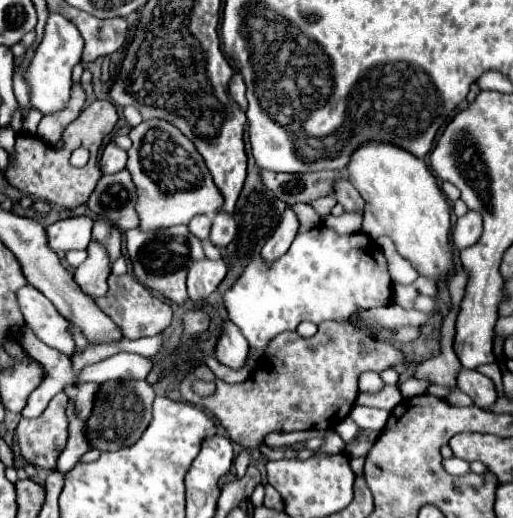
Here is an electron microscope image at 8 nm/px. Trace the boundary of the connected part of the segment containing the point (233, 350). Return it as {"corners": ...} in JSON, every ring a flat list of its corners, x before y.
{"corners":[[226,321,226,327,222,327,222,335,218,337,218,347,216,347,216,359,232,369,242,367,242,363,248,357,248,343,242,331,234,327,232,321]]}

